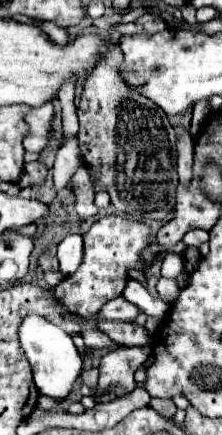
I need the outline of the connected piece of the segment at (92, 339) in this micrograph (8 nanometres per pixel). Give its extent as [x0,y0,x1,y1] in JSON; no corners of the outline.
[82,324,116,348]

